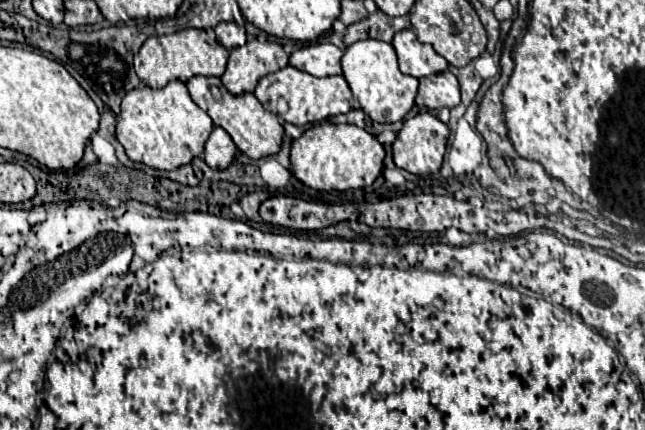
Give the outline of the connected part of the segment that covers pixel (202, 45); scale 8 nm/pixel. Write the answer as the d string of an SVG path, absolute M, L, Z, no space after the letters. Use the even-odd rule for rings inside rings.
M184 29L164 37L148 37L140 47L138 55L134 57L134 69L136 69L136 75L148 87L160 89L174 79L186 83L196 75L220 77L226 69L226 61L228 61L228 49L222 47L212 33L204 29Z

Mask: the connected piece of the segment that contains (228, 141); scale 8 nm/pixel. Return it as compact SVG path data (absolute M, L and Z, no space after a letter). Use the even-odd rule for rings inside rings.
M214 127L206 141L204 149L204 161L212 169L226 169L236 157L236 145L232 143L232 137L222 129Z

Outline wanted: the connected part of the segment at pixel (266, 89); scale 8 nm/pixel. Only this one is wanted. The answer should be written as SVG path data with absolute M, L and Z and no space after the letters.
M292 65L276 71L276 73L270 73L266 75L264 79L260 79L254 95L258 97L258 101L268 109L272 111L274 115L278 115L276 111L276 103L280 97L286 99L288 103L288 113L280 115L282 121L286 123L292 123L292 125L306 125L306 123L314 123L314 121L322 121L322 119L328 119L332 115L340 115L340 113L348 113L350 109L354 109L354 97L352 97L352 91L346 83L346 79L342 75L336 75L336 77L314 77L310 73L304 73Z

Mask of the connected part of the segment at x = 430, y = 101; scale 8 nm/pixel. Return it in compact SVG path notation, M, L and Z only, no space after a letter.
M450 71L420 79L420 89L416 95L418 107L452 109L458 103L460 103L460 87L458 87L458 79Z

